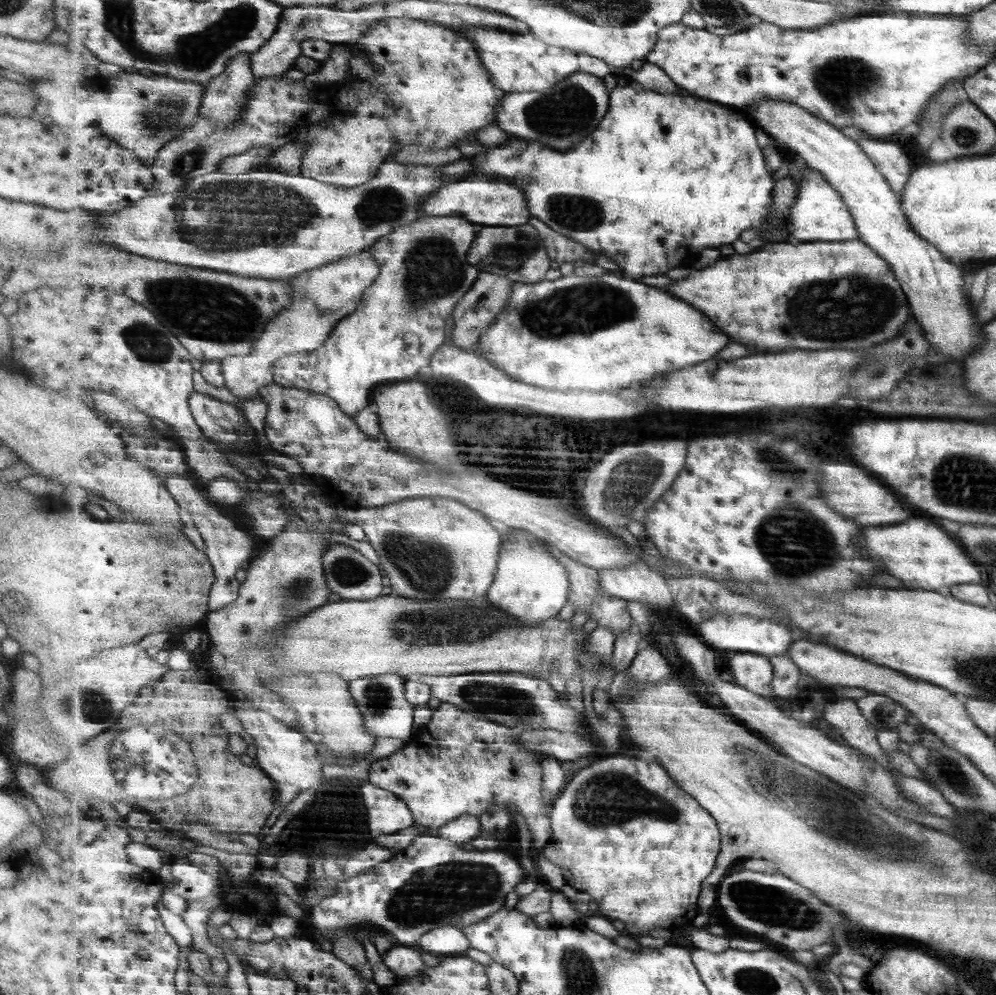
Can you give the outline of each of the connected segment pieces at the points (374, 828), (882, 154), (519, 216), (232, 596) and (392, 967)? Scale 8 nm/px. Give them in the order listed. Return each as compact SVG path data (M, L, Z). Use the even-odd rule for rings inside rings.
M365 782L361 787L363 802L369 810L368 830L371 836L401 832L416 825L414 812L394 792Z
M861 136L859 144L863 144L862 149L874 161L875 168L882 173L887 184L896 194L900 193L912 171L909 160L901 152L901 148L891 142L881 142L869 136Z
M495 174L491 176L491 180L457 178L450 181L448 185L443 185L437 193L424 200L419 214L463 217L481 227L514 227L529 223L533 219L522 189Z
M169 474L167 476L166 488L175 498L183 512L188 512L194 521L194 526L200 532L206 545L205 552L214 566L216 583L213 585L210 594L210 611L215 612L219 609L233 605L240 597L241 584L237 582L237 572L246 563L252 560L253 548L257 546L253 534L245 532L237 525L218 506L212 505L201 496L201 487L189 477L179 476L179 474Z
M393 945L381 956L384 965L396 976L401 979L413 979L423 975L427 964L423 962L418 948Z

